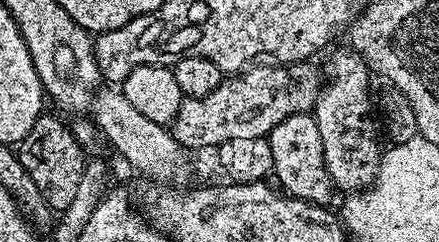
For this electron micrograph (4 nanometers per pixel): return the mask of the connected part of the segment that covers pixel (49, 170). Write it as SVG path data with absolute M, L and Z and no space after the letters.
M42 114L36 125L28 129L28 137L24 137L22 142L17 144L16 152L20 165L35 181L51 212L61 213L75 200L76 189L79 188L80 179L84 175L88 155L76 141L71 124L57 119L62 118L57 114L54 115Z

